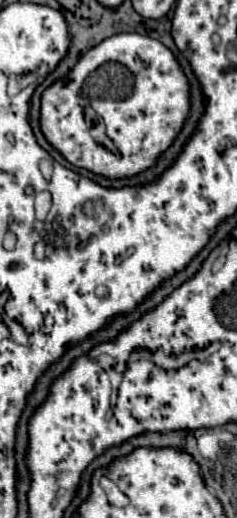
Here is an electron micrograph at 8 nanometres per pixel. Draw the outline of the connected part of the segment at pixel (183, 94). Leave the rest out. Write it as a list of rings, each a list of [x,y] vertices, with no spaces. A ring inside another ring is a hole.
[[[114,34],[82,56],[68,80],[52,84],[42,94],[40,128],[72,166],[122,180],[134,178],[158,162],[182,132],[190,106],[190,82],[170,48],[150,36]],[[84,104],[90,104],[104,120],[116,154],[90,136],[84,122]]]

